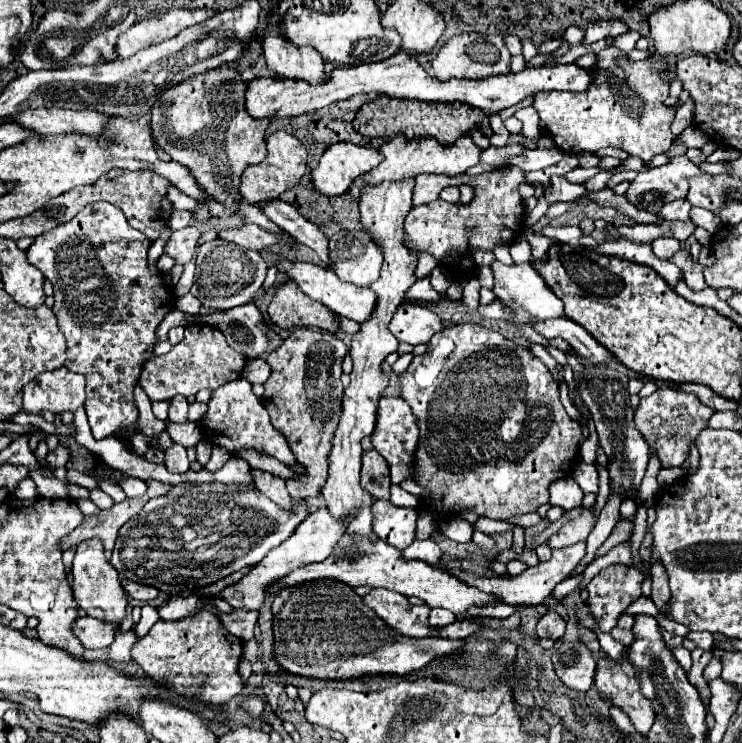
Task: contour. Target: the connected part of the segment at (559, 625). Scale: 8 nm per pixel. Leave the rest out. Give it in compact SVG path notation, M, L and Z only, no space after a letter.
M548 611L536 625L536 635L538 637L548 637L552 641L558 641L562 639L564 635L564 627L566 627L566 621L554 613L554 611Z

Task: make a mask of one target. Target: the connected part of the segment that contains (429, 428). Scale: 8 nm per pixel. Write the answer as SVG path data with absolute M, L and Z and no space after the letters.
M476 323L446 327L430 339L425 354L413 357L408 371L398 375L398 381L402 399L410 403L420 427L416 483L430 489L428 507L424 507L424 501L418 507L420 515L442 521L462 509L476 509L488 519L504 521L532 513L542 503L548 503L550 483L572 475L572 461L580 451L582 429L564 411L558 385L544 363L504 335Z

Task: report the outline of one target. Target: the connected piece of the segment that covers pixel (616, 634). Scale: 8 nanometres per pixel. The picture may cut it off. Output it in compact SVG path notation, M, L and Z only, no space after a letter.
M617 626L614 627L610 633L614 639L619 641L622 645L624 645L624 647L629 647L634 638L632 630L626 631L618 628Z

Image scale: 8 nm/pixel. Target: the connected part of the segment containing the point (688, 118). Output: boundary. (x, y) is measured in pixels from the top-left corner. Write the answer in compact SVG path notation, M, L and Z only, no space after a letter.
M688 99L676 111L676 117L674 117L674 135L680 135L688 125L692 125L692 121L694 121L694 99Z

